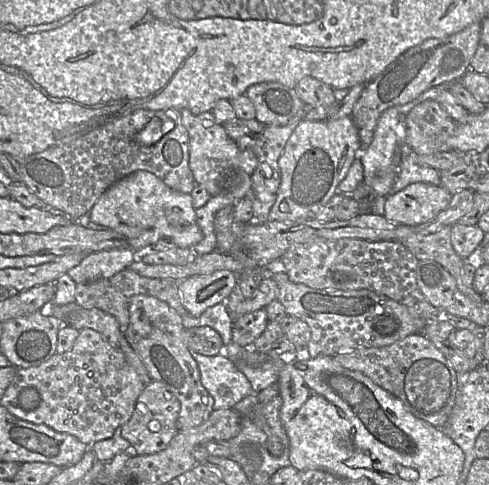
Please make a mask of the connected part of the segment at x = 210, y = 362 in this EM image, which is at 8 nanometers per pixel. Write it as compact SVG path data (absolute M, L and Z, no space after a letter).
M190 349L190 353L199 367L202 385L214 399L214 410L233 408L253 393L249 379L224 352L206 356Z

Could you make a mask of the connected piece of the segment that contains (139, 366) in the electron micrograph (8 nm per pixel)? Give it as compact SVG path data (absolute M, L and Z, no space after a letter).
M128 267L109 278L98 279L76 285L76 304L86 309L100 309L117 319L121 330L119 349L124 353L128 363L137 371L145 384L151 382L152 379L150 378L139 355L134 350L135 332L130 323L129 302L135 295L143 294L153 296L166 302L180 316L183 316L187 311L182 305L178 284L179 281L175 279L146 277Z

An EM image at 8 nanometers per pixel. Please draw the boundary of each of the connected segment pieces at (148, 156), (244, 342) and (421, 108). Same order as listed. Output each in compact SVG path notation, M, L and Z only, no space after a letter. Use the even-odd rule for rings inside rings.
M138 109L119 119L106 122L82 136L64 144L52 146L40 153L33 154L21 161L20 179L29 190L43 200L50 208L64 213L72 220L79 220L89 213L101 195L120 179L136 172L145 170L160 178L168 187L190 194L196 186L193 173L189 165L189 136L186 127L179 116L177 124L166 115L166 110L153 111ZM154 117L163 121L163 134L159 142L150 146L139 144L135 136Z
M265 308L237 316L232 325L232 341L241 347L252 347L268 322Z
M426 100L416 105L406 117L406 143L417 155L450 151L447 140L457 125L437 100Z

